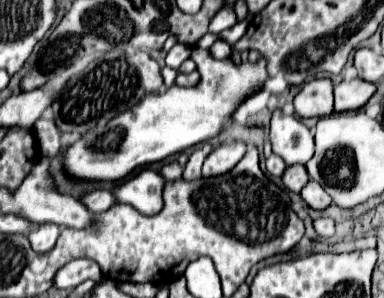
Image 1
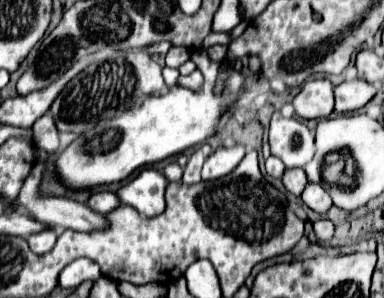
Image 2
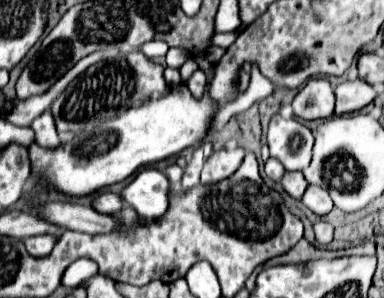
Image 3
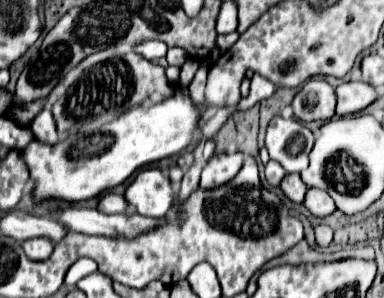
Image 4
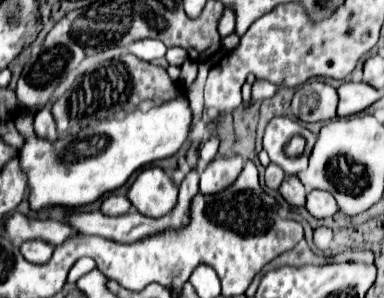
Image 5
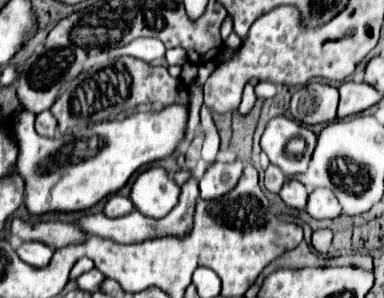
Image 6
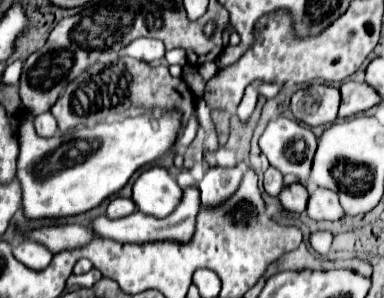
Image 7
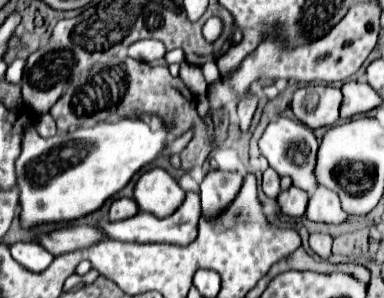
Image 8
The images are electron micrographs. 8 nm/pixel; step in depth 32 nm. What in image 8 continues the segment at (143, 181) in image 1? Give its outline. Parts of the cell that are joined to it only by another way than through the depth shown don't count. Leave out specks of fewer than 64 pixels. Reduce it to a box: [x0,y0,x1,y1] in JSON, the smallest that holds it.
[134,168,186,218]

